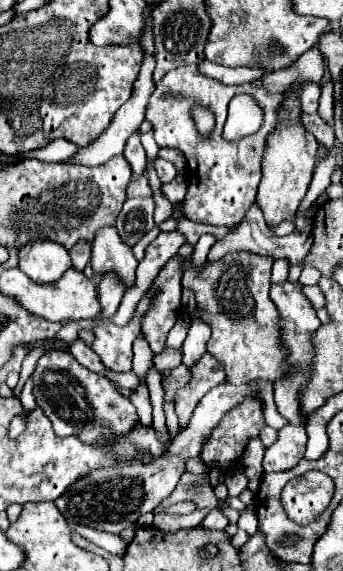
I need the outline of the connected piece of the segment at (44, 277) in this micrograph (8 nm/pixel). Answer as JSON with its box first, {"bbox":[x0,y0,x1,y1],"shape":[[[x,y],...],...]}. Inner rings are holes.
{"bbox":[19,240,73,284],"shape":[[[35,240],[19,248],[19,268],[37,284],[57,282],[69,266],[73,266],[69,252],[57,242]]]}

